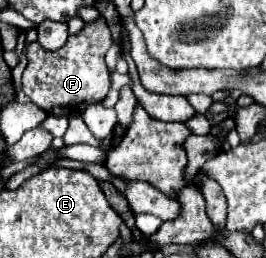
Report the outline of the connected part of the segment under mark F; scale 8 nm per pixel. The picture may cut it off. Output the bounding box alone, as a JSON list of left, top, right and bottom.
[23,17,111,115]

